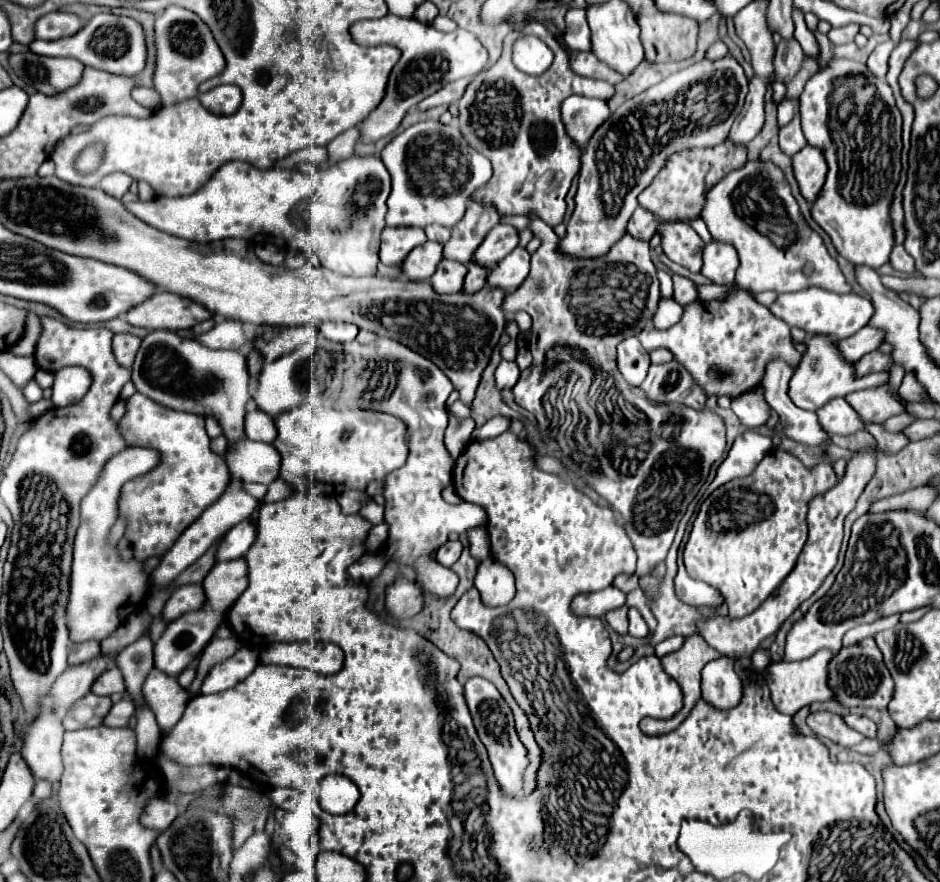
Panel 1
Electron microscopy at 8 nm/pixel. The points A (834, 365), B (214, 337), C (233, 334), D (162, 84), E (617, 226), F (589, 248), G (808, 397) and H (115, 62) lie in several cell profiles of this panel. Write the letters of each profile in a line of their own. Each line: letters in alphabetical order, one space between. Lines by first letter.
A G
B C
D
E F
H

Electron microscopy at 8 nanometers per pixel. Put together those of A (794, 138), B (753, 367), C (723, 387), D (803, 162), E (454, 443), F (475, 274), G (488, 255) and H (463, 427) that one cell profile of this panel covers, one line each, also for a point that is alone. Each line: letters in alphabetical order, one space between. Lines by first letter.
A
B C
D
E H
F
G

